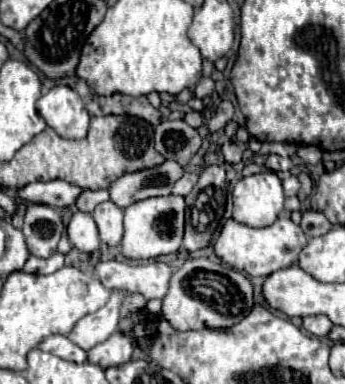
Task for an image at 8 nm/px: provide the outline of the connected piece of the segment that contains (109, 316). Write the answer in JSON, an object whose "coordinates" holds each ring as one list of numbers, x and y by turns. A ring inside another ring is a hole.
{"coordinates":[[111,291,109,301,99,311,79,319,67,337,85,351,109,339,109,335,115,333,117,329,119,309,123,305,123,299,125,299,125,291]]}

